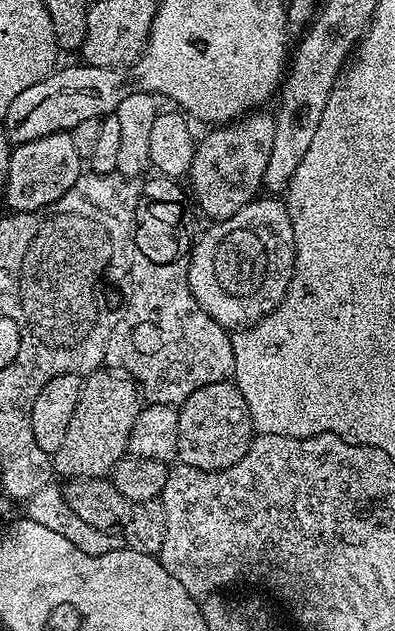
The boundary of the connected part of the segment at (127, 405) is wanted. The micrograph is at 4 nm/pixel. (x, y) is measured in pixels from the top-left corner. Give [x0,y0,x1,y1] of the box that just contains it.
[52,370,143,480]

